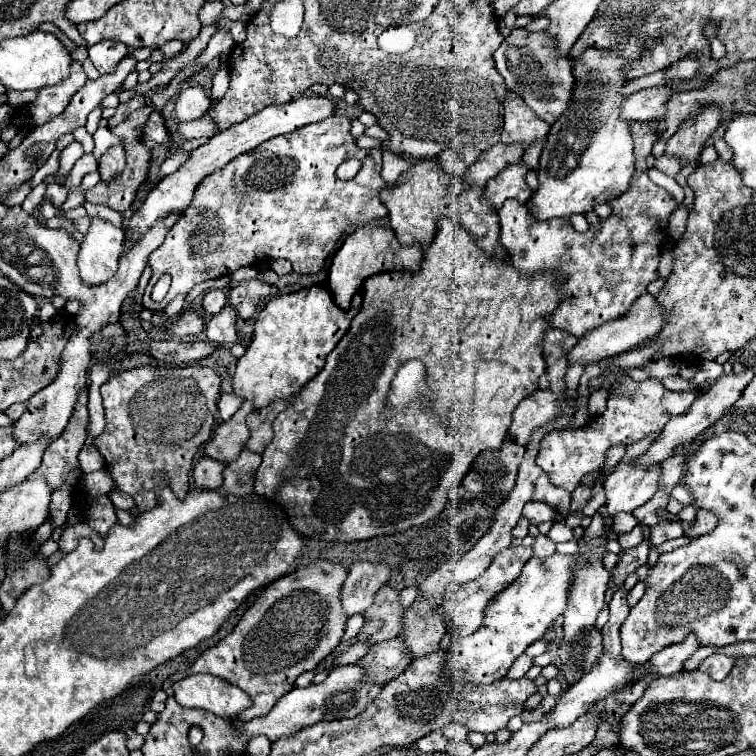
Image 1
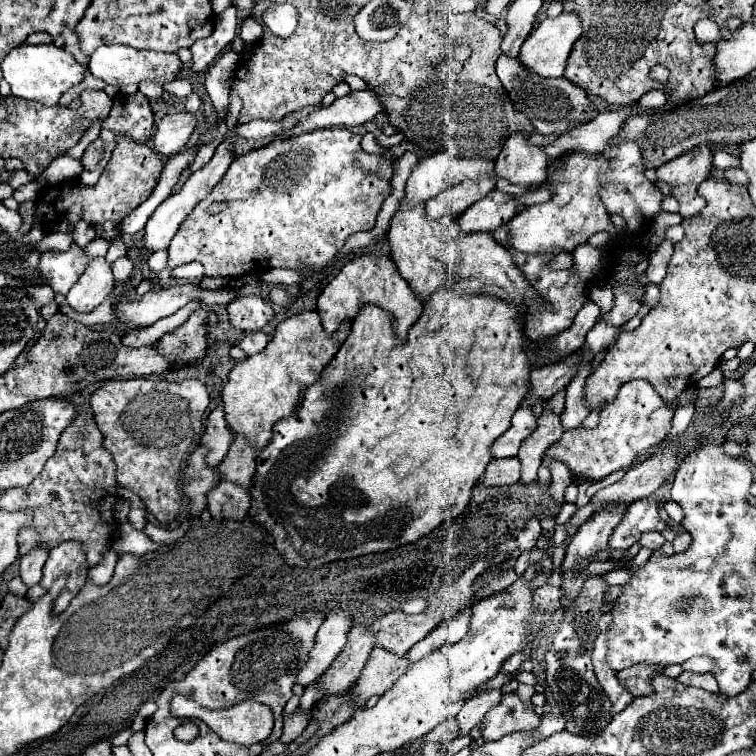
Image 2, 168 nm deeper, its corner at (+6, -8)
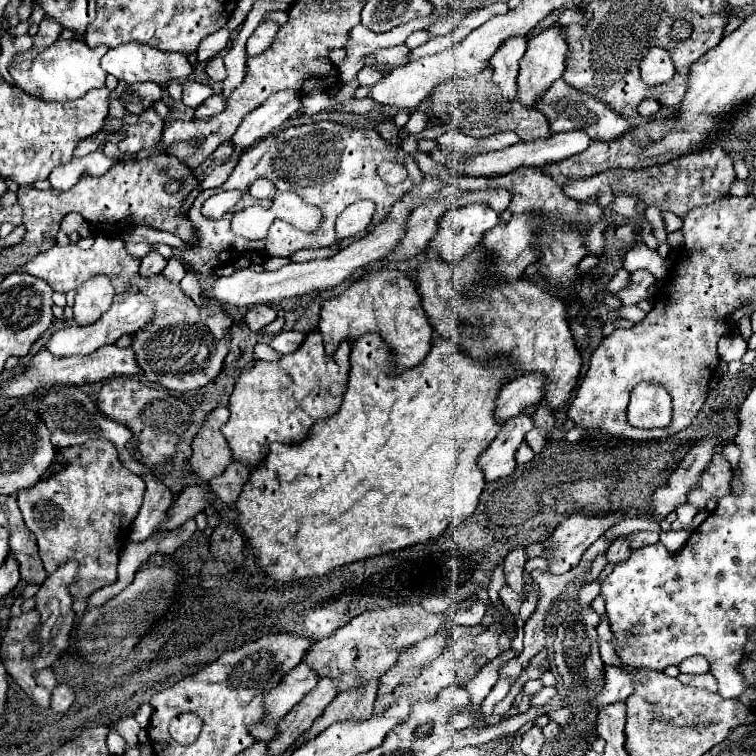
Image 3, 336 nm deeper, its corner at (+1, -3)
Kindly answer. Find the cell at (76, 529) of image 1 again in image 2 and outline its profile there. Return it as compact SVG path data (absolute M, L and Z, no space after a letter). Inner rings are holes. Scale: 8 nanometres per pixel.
M66 541L66 543L50 549L50 557L44 565L44 577L42 577L40 585L44 589L50 589L52 581L58 575L68 575L68 583L66 583L66 589L62 589L62 595L54 601L54 613L62 613L68 607L68 603L80 591L82 583L88 577L86 557L84 557L80 543Z

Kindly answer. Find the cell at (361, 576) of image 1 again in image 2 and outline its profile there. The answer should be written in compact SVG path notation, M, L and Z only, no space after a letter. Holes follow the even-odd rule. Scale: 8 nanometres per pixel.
M332 611L326 615L326 621L318 629L316 645L310 651L310 661L298 673L296 681L300 685L308 685L310 681L320 677L330 667L330 663L336 659L336 655L346 643L350 625L352 625L352 617L344 611Z

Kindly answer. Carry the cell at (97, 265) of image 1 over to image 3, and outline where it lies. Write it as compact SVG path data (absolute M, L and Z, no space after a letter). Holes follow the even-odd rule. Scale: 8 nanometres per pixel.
M95 276L93 280L83 282L83 286L77 288L77 298L73 306L75 322L79 326L93 324L101 318L103 312L107 312L113 304L115 290L111 286L111 280L107 276Z

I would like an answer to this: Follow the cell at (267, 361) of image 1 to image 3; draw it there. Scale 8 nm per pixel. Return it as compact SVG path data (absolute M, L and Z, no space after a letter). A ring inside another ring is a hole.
M309 332L303 346L297 352L283 356L279 362L261 362L259 360L259 362L255 362L255 366L251 370L243 370L241 376L237 378L233 394L229 398L231 416L221 430L229 442L233 460L239 460L247 466L259 466L267 458L271 442L281 442L281 444L289 444L289 446L299 444L299 442L307 440L315 422L325 420L331 414L335 414L341 406L341 398L343 398L345 386L349 382L349 368L351 368L349 352L351 352L351 346L347 342L343 342L339 346L339 350L331 358L327 358L321 334Z

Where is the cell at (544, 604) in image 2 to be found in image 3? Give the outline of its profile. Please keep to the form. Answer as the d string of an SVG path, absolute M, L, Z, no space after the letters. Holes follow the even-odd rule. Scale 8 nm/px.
M499 678L499 680L497 680L497 684L493 686L493 690L489 692L489 696L483 700L481 712L483 712L485 716L493 714L493 706L495 706L499 700L503 700L503 698L505 698L505 694L509 692L509 688L511 688L511 682L509 682L509 680L505 680L505 678Z

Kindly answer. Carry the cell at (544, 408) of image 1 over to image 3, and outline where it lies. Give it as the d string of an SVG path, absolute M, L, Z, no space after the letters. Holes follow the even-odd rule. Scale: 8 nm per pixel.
M519 414L505 422L505 426L497 434L497 438L477 460L487 482L507 478L513 474L513 470L517 466L515 452L531 428L533 428L533 422L527 414Z

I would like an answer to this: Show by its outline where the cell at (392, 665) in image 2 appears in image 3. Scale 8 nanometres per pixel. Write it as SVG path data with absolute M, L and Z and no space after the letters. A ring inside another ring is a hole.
M369 682L363 690L353 690L353 692L343 692L339 694L327 708L325 712L311 724L311 730L307 734L301 734L299 746L327 730L335 722L343 722L347 718L371 718L373 714L373 702L377 696L377 686L379 682Z

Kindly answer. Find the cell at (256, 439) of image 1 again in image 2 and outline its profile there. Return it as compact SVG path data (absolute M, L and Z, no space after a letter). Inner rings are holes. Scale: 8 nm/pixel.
M236 435L234 443L228 449L228 455L218 465L222 479L228 479L242 487L250 487L256 471L256 455L256 447L252 447L244 435Z

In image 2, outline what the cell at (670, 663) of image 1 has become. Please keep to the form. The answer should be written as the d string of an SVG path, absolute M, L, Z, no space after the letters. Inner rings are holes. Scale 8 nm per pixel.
M634 665L618 673L620 683L632 693L632 695L650 695L652 693L652 679L662 673L664 667L646 667L646 665Z

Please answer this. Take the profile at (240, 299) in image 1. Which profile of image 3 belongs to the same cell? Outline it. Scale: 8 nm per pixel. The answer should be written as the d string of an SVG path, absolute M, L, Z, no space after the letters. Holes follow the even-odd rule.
M263 304L263 306L251 308L251 310L245 314L245 324L247 324L253 332L259 332L263 326L271 324L275 318L277 318L277 312L275 312L271 306Z

